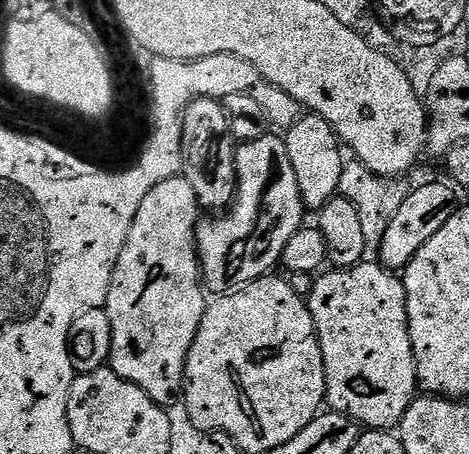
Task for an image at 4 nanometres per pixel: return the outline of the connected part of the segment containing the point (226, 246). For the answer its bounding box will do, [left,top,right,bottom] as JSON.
[196,135,306,295]

